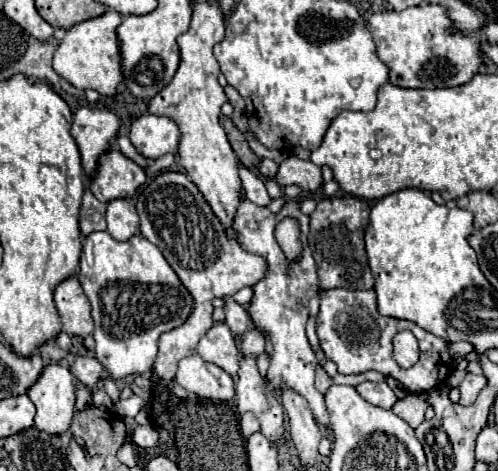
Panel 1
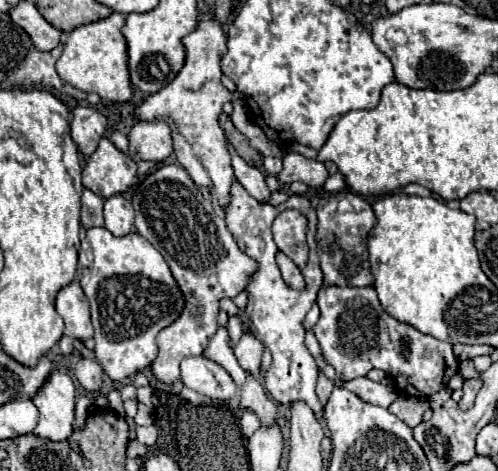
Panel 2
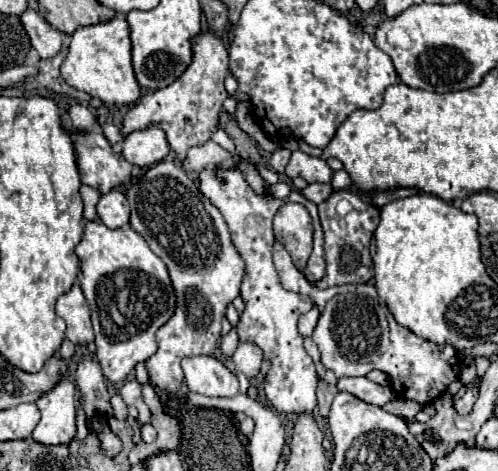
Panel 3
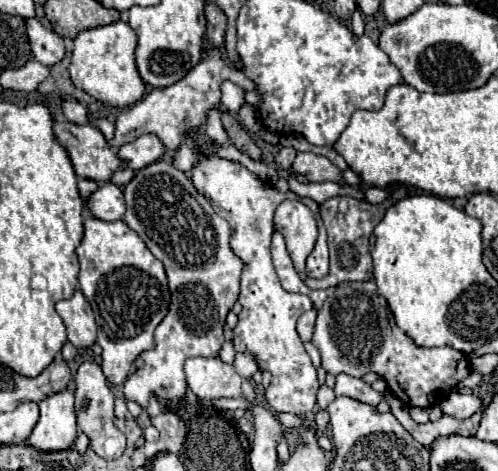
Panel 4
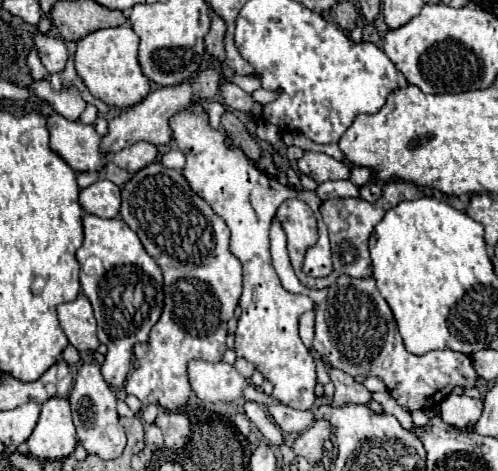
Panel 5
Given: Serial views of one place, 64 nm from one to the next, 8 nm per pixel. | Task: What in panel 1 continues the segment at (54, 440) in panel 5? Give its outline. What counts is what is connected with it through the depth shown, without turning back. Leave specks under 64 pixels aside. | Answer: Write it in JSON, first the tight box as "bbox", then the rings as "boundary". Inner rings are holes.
{"bbox":[26,364,74,434],"boundary":[[[46,364],[26,394],[36,406],[34,426],[38,430],[48,434],[68,430],[74,416],[74,380],[66,366]]]}

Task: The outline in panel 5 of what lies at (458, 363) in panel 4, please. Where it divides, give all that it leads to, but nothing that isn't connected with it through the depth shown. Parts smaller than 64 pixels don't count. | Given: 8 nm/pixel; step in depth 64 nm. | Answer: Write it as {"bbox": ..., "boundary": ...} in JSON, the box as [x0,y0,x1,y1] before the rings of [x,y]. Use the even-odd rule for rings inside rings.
{"bbox":[270,220,478,410],"boundary":[[[278,220],[272,222],[270,228],[270,252],[274,270],[288,292],[304,292],[316,304],[316,336],[314,348],[324,358],[324,364],[332,368],[340,368],[350,376],[378,376],[384,380],[388,392],[398,400],[398,404],[412,410],[432,410],[442,398],[446,398],[456,386],[472,388],[478,380],[476,370],[472,368],[472,360],[462,352],[452,350],[432,350],[428,354],[416,356],[404,348],[404,340],[398,332],[396,320],[388,302],[380,296],[374,278],[350,278],[340,276],[332,286],[324,290],[310,290],[300,284],[290,264],[286,252],[286,234]]]}

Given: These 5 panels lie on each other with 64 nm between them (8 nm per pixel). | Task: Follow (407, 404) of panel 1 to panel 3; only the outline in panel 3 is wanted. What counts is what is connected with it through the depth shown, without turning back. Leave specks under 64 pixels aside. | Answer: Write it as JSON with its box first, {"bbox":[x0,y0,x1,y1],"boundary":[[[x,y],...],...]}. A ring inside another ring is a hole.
{"bbox":[384,398,424,424],"boundary":[[[396,398],[396,400],[388,402],[388,404],[384,406],[384,410],[388,410],[390,414],[396,414],[396,416],[402,416],[408,424],[412,424],[412,422],[416,422],[416,414],[418,414],[420,410],[424,410],[424,406],[422,406],[422,404],[416,404],[414,400]]]}

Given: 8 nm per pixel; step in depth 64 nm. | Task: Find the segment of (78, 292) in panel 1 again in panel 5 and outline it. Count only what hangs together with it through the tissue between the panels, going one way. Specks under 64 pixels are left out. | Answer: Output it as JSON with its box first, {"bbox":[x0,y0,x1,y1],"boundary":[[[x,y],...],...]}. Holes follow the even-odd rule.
{"bbox":[58,294,100,352],"boundary":[[[78,294],[78,298],[72,302],[60,304],[58,318],[64,334],[76,350],[94,352],[98,348],[100,342],[96,338],[96,318],[84,294]]]}

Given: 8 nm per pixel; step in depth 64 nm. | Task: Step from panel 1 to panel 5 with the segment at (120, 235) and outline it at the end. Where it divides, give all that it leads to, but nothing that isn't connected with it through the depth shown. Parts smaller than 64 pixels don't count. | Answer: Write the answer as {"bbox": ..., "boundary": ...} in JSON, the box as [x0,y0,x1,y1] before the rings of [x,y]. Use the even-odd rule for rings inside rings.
{"bbox":[80,180,120,218],"boundary":[[[98,180],[96,184],[80,192],[80,204],[88,214],[100,218],[114,218],[120,214],[120,188],[110,180]]]}

